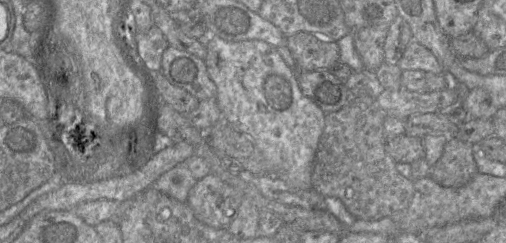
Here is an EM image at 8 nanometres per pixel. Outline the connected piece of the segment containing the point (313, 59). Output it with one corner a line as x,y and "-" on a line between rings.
297,32
285,41
300,71
329,70
339,60
337,42
319,35

